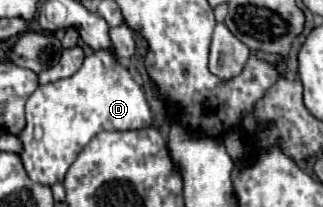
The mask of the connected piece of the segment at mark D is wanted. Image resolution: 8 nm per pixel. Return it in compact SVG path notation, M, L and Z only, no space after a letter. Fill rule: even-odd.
M96 50L90 52L84 58L82 68L64 80L50 82L44 86L38 86L38 90L30 96L26 102L26 128L20 134L20 140L24 144L24 152L20 154L26 172L34 182L42 182L46 186L52 186L54 182L62 182L70 164L78 158L80 150L98 134L104 130L134 130L134 128L148 128L152 126L152 114L148 108L148 102L144 98L142 86L136 82L134 70L124 66L112 52L108 50Z

